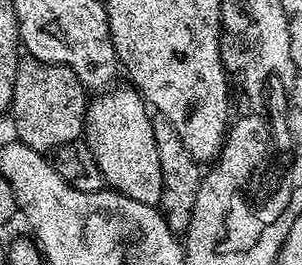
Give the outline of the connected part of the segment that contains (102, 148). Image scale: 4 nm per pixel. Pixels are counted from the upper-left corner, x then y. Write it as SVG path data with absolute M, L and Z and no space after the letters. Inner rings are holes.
M132 87L116 89L104 95L94 96L97 98L94 101L92 98L88 102L85 111L83 143L91 151L104 184L108 188L124 193L126 197L144 205L160 206L163 171L159 167L159 147L155 143L147 102Z

